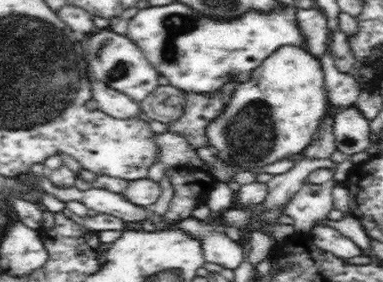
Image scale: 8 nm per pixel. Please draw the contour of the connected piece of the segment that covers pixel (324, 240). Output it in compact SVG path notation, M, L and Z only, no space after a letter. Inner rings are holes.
M313 225L308 235L311 235L312 243L316 247L330 252L342 260L365 253L350 238L330 226Z

